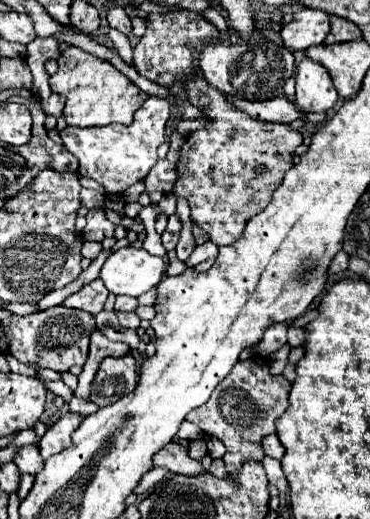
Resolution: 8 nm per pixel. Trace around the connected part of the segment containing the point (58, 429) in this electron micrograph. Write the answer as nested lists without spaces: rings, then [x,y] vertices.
[[[66,413],[60,417],[52,427],[48,427],[46,435],[40,439],[40,453],[44,459],[52,457],[54,453],[60,453],[62,449],[72,445],[72,433],[82,423],[82,415],[78,413]]]

